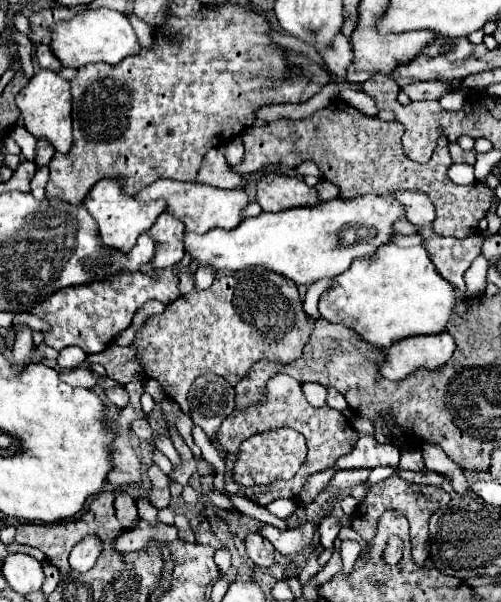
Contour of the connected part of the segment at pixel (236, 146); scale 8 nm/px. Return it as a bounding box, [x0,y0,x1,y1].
[225,138,244,166]

